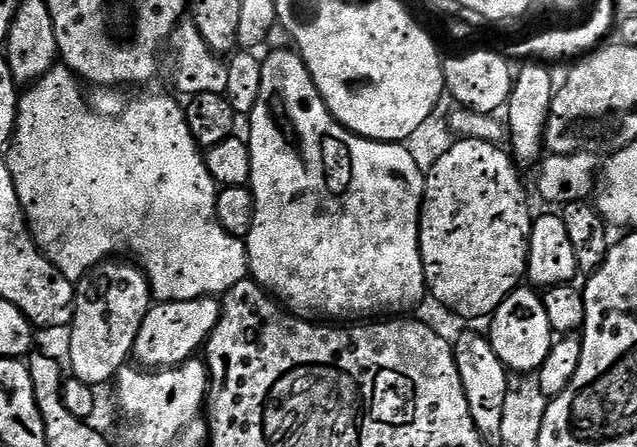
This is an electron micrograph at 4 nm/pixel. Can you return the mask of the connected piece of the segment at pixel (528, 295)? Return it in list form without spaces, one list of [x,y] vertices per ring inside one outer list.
[[[529,286],[517,287],[494,310],[488,324],[487,337],[490,345],[510,373],[529,372],[533,374],[543,366],[543,362],[547,362],[547,354],[551,354],[555,343],[555,333],[547,318],[545,302],[540,291]]]

